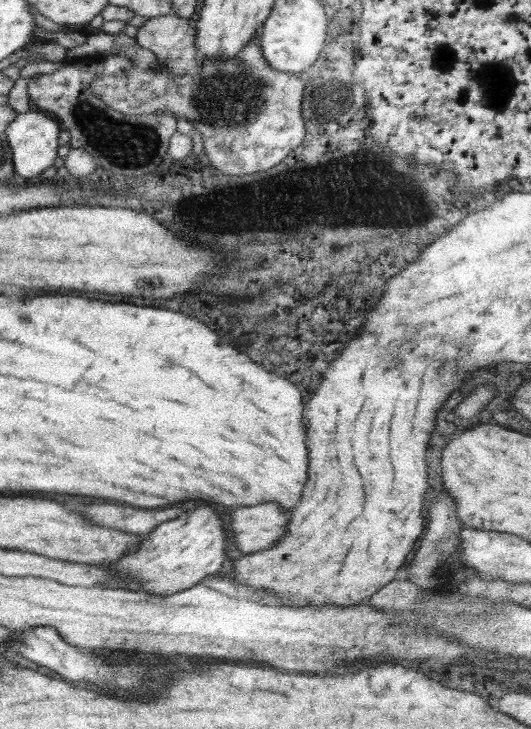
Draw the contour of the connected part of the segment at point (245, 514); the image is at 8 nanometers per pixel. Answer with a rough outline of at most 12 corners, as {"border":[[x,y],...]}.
{"border":[[278,504],[230,512],[243,553],[271,547],[290,518]]}

